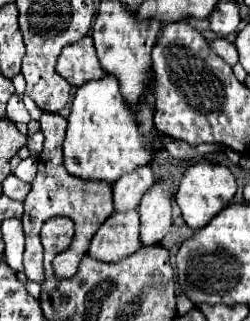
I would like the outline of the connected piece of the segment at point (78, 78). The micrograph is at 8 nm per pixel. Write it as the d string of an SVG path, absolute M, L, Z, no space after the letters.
M85 35L85 39L71 43L61 51L57 73L61 73L61 77L65 77L75 87L81 87L91 79L101 79L105 75L103 67L99 65L91 35Z

